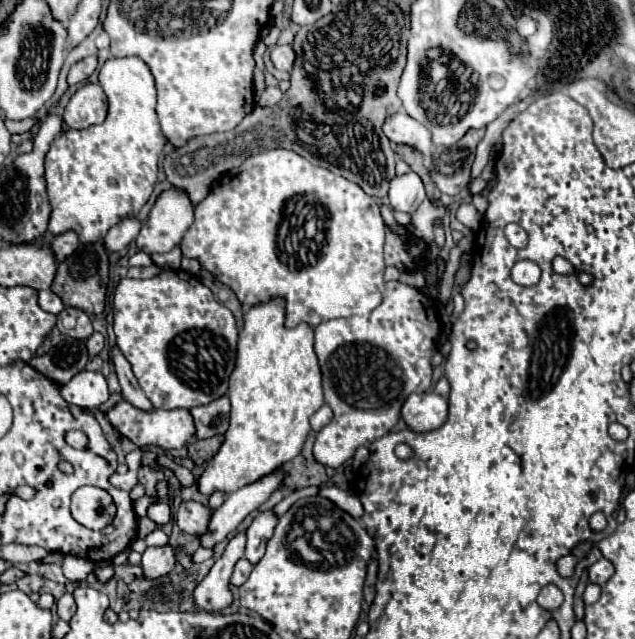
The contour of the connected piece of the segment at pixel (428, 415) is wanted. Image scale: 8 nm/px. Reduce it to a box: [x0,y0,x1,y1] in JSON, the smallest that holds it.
[402,392,448,432]

